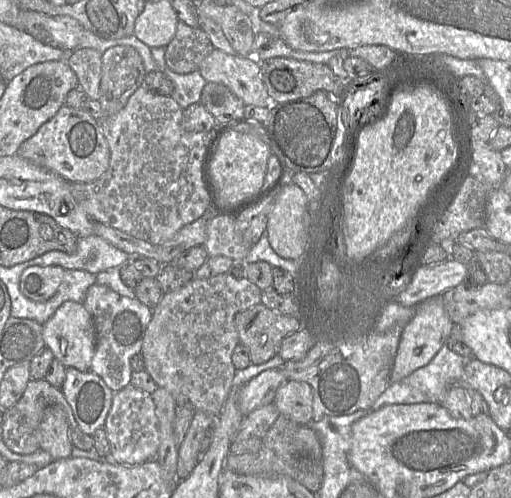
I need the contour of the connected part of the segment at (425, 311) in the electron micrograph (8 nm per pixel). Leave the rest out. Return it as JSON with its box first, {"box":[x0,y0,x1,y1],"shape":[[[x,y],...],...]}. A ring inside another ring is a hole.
{"box":[390,295,454,382],"shape":[[[442,295],[434,296],[415,307],[414,317],[404,327],[394,364],[390,382],[401,382],[417,369],[427,365],[446,344],[454,323],[450,319],[443,303]]]}

